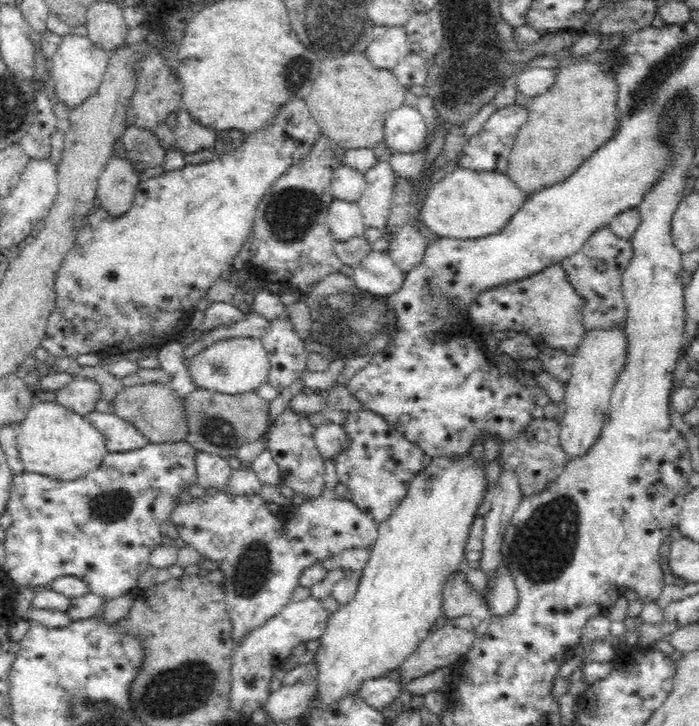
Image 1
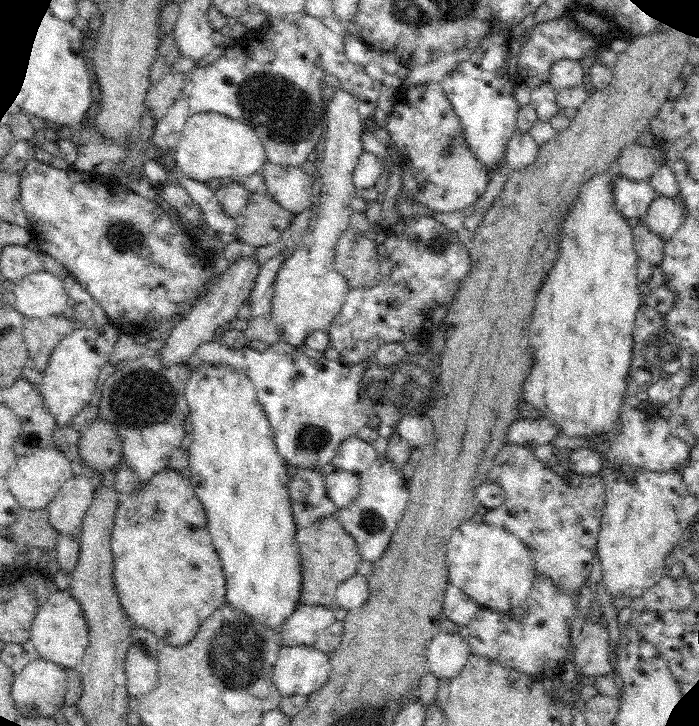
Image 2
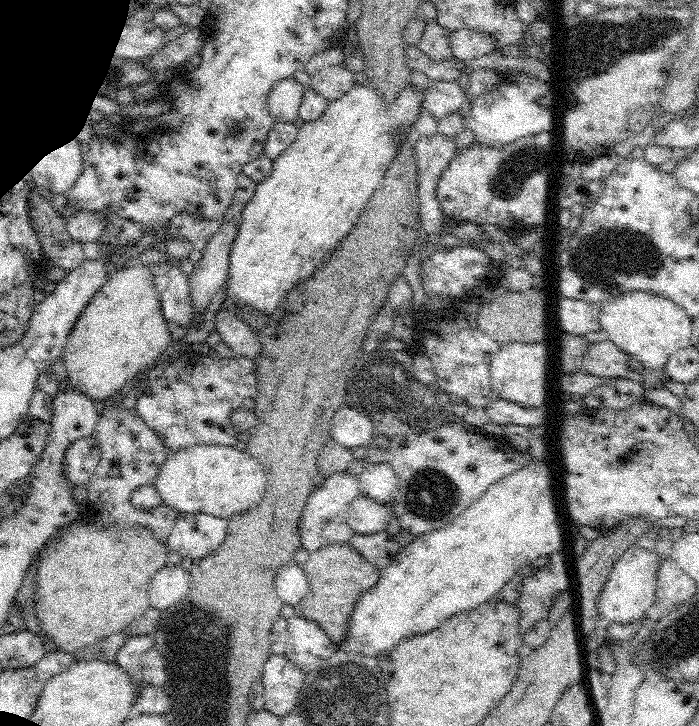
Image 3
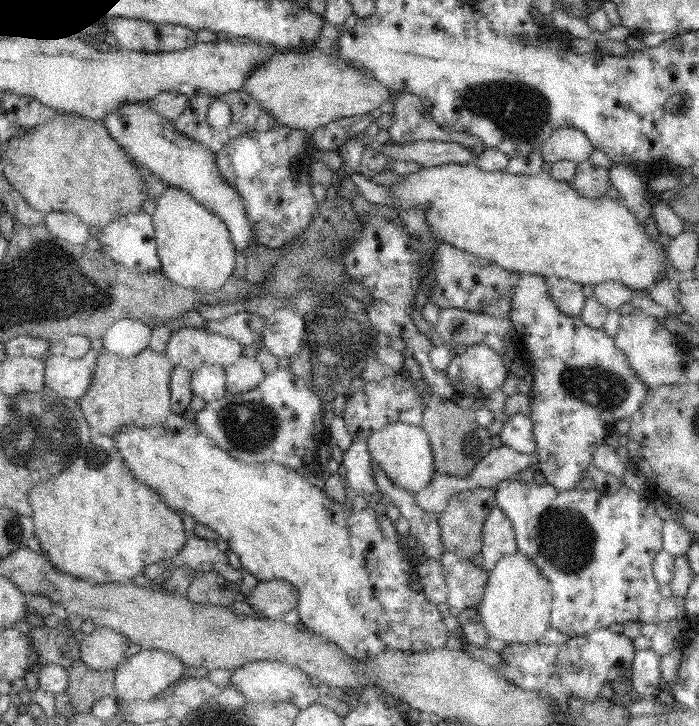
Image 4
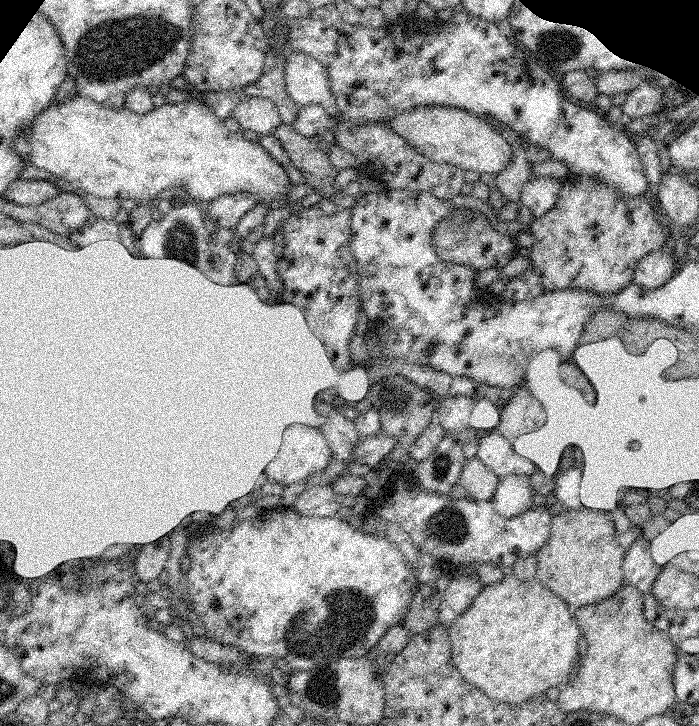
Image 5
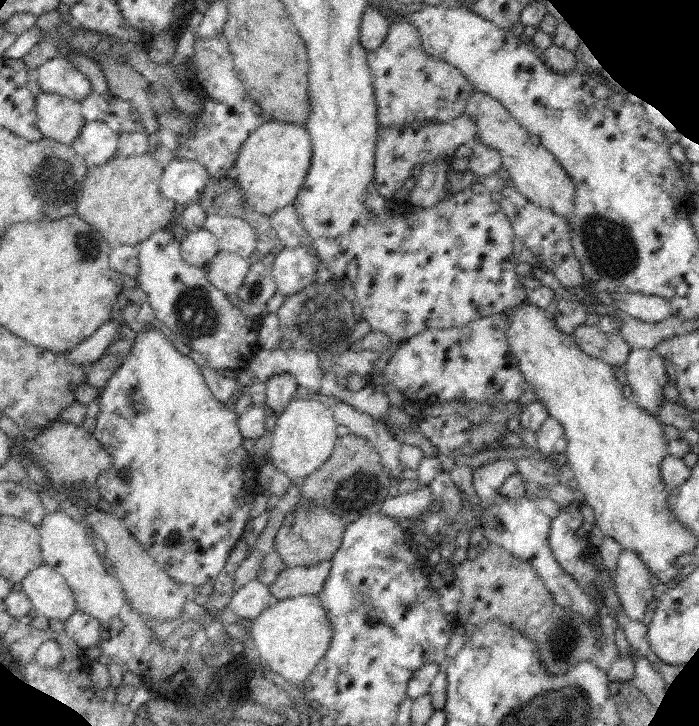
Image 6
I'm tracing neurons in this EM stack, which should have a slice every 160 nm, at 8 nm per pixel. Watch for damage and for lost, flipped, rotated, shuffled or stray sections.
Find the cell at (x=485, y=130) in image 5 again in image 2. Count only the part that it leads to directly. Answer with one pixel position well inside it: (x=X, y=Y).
(x=643, y=516)

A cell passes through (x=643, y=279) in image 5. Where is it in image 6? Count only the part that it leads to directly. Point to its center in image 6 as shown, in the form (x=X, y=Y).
(x=374, y=25)

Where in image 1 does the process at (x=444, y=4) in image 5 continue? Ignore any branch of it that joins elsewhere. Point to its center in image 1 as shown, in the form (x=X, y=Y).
(x=688, y=561)

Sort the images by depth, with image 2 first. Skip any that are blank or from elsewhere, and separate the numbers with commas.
2, 3, 4, 1, 6, 5

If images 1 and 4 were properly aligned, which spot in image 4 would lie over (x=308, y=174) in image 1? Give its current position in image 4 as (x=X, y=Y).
(x=201, y=423)

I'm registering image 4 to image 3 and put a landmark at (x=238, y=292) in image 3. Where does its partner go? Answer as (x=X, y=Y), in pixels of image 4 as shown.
(x=373, y=177)

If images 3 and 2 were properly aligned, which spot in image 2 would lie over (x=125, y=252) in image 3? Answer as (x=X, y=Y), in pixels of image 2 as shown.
(x=688, y=438)

